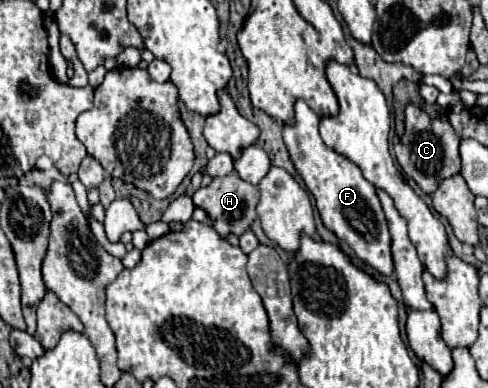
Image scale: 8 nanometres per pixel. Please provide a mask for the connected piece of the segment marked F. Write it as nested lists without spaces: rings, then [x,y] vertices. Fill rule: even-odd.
[[[296,100],[294,124],[282,126],[284,144],[290,152],[292,164],[316,198],[316,208],[322,216],[324,226],[332,230],[338,240],[350,244],[360,260],[364,260],[380,274],[388,276],[394,272],[390,256],[390,234],[380,200],[376,196],[376,188],[362,176],[362,170],[352,160],[344,158],[322,142],[318,134],[318,122],[320,118],[316,116],[316,112],[304,100]]]

